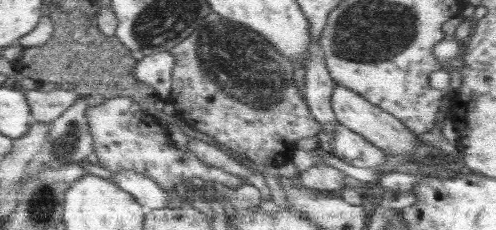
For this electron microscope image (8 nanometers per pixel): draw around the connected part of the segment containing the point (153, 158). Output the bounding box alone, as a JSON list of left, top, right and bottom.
[85,96,246,198]

